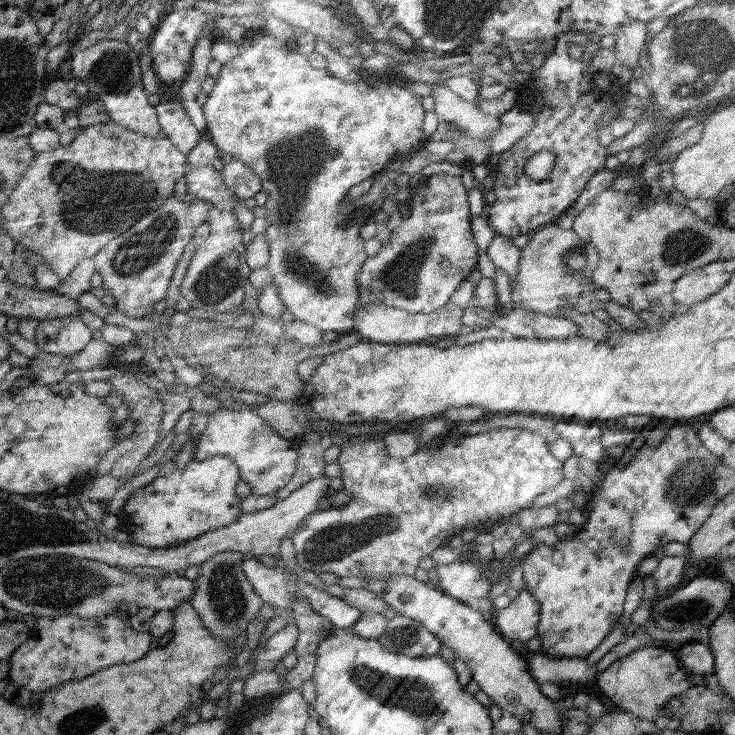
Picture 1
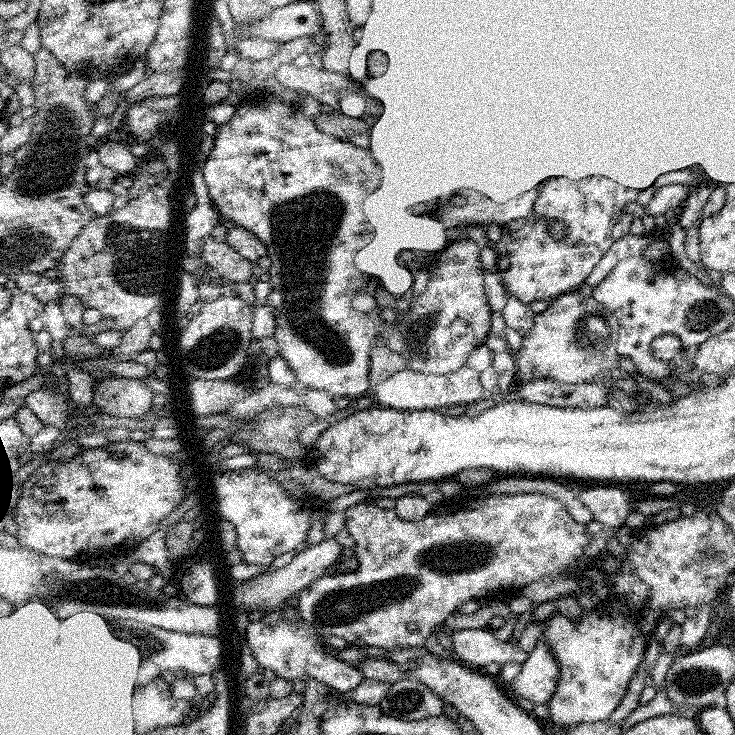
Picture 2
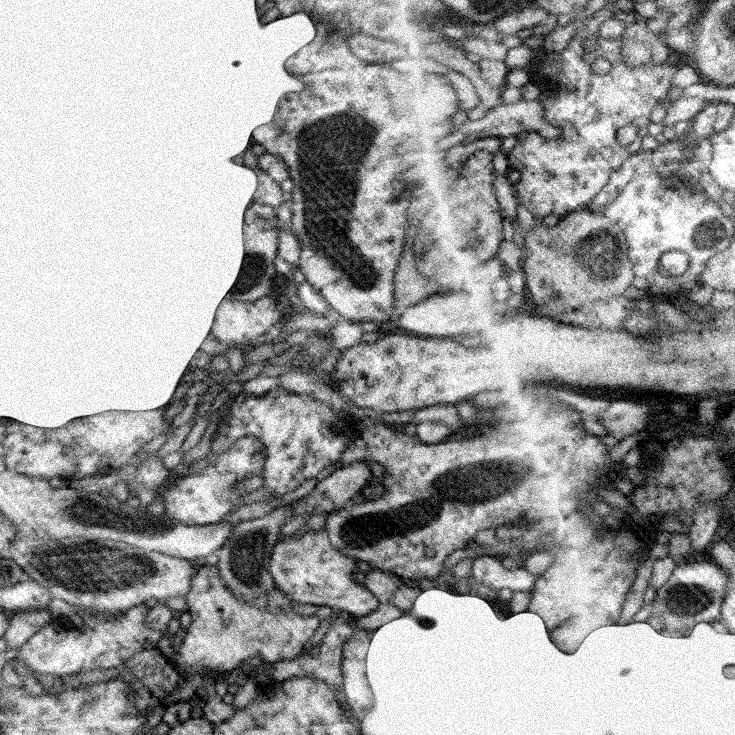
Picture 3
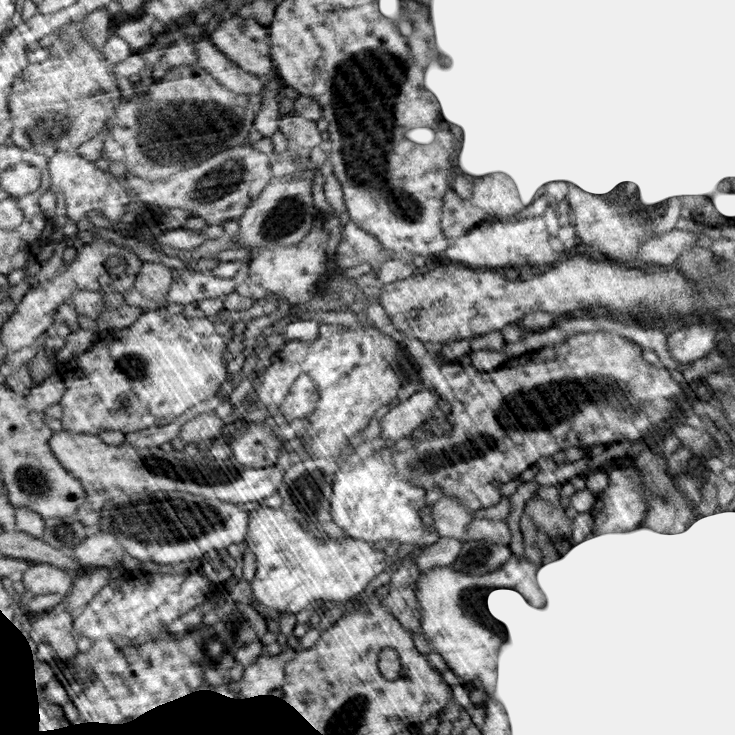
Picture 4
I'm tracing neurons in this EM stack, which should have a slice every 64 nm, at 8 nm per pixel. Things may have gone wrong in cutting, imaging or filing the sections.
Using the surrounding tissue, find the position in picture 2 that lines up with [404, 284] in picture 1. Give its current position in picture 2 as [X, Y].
[417, 350]

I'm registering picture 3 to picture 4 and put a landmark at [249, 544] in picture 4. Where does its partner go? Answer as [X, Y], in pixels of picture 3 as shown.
[185, 598]

